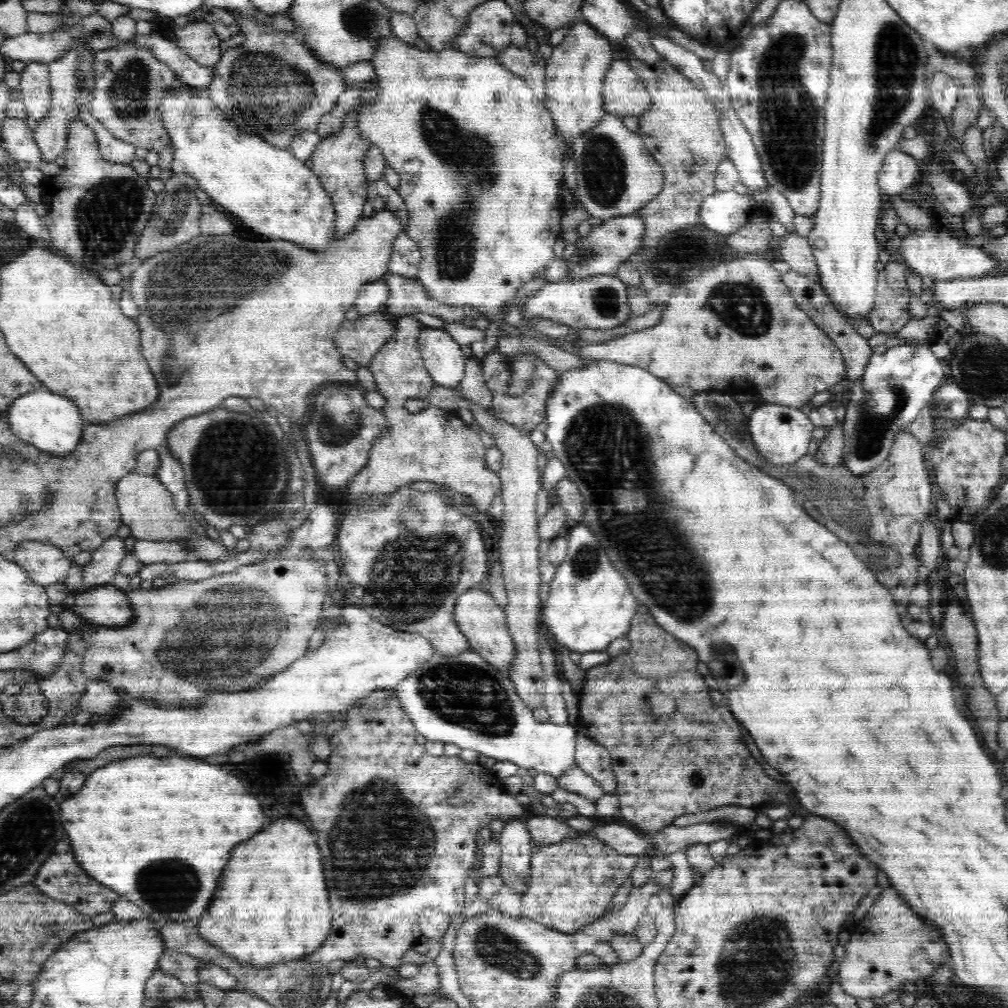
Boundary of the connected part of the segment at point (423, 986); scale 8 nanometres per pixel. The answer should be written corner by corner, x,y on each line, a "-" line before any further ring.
434,961
424,963
418,966
414,978
404,979
402,977
395,982
395,988
397,988
397,992
403,996
408,996
408,998
412,998
416,994
436,993
440,989
438,975
438,967

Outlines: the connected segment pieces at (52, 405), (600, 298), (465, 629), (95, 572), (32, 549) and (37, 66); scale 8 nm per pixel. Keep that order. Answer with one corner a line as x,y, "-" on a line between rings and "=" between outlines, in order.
44,386
16,398
7,412
6,422
20,440
58,457
70,454
77,448
86,425
75,402
68,400
68,397
62,398
59,394
54,394
=
600,274
581,279
564,279
555,283
546,282
532,296
526,298
521,316
529,320
553,320
571,327
572,330
582,328
602,330
624,325
632,316
632,312
627,284
614,274
=
482,586
470,587
464,594
460,594
460,598
456,598
453,616
460,632
468,639
471,649
496,669
508,673
516,657
516,648
512,644
512,635
508,632
505,607
498,606
495,598
483,590
=
114,534
104,545
91,551
91,561
83,567
84,586
108,586
118,574
125,555
124,541
=
26,540
14,550
14,560
29,577
40,586
64,583
71,565
69,559
59,548
44,542
=
27,61
20,73
19,89
25,103
27,114
34,120
41,121
48,114
50,102
49,68
46,63

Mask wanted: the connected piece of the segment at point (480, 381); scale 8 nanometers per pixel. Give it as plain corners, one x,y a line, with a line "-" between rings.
476,357
465,359
464,378
459,385
459,395
462,402
467,400
471,404
490,409
493,396
486,386
480,359

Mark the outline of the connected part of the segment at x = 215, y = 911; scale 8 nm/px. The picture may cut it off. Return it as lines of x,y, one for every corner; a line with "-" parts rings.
280,818
252,840
236,846
219,882
222,888
216,890
206,912
197,919
196,931
202,939
225,952
232,960
266,968
266,965
304,959
328,939
333,918
322,860
314,832
310,832
310,828
302,822

